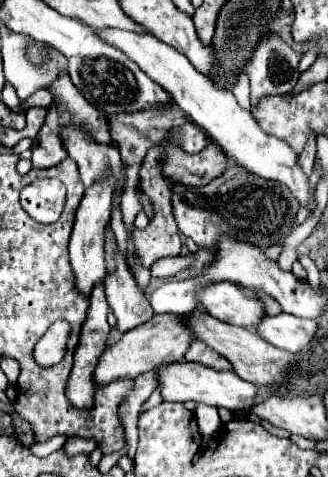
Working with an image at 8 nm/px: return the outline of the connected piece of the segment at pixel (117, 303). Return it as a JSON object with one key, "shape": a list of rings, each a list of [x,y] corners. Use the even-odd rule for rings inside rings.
{"shape":[[[116,252],[116,272],[106,276],[106,300],[116,316],[116,330],[120,334],[144,324],[154,316],[148,298],[138,288],[128,264]]]}

